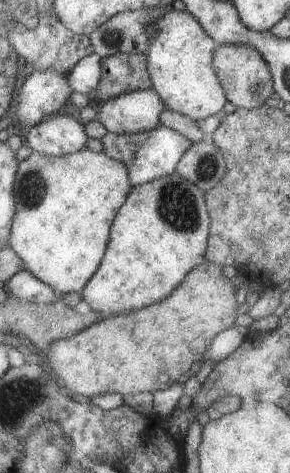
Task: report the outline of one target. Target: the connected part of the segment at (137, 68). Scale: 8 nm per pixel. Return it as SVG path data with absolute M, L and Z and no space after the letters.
M115 53L101 58L99 82L95 87L98 98L106 101L134 90L150 89L144 53Z

